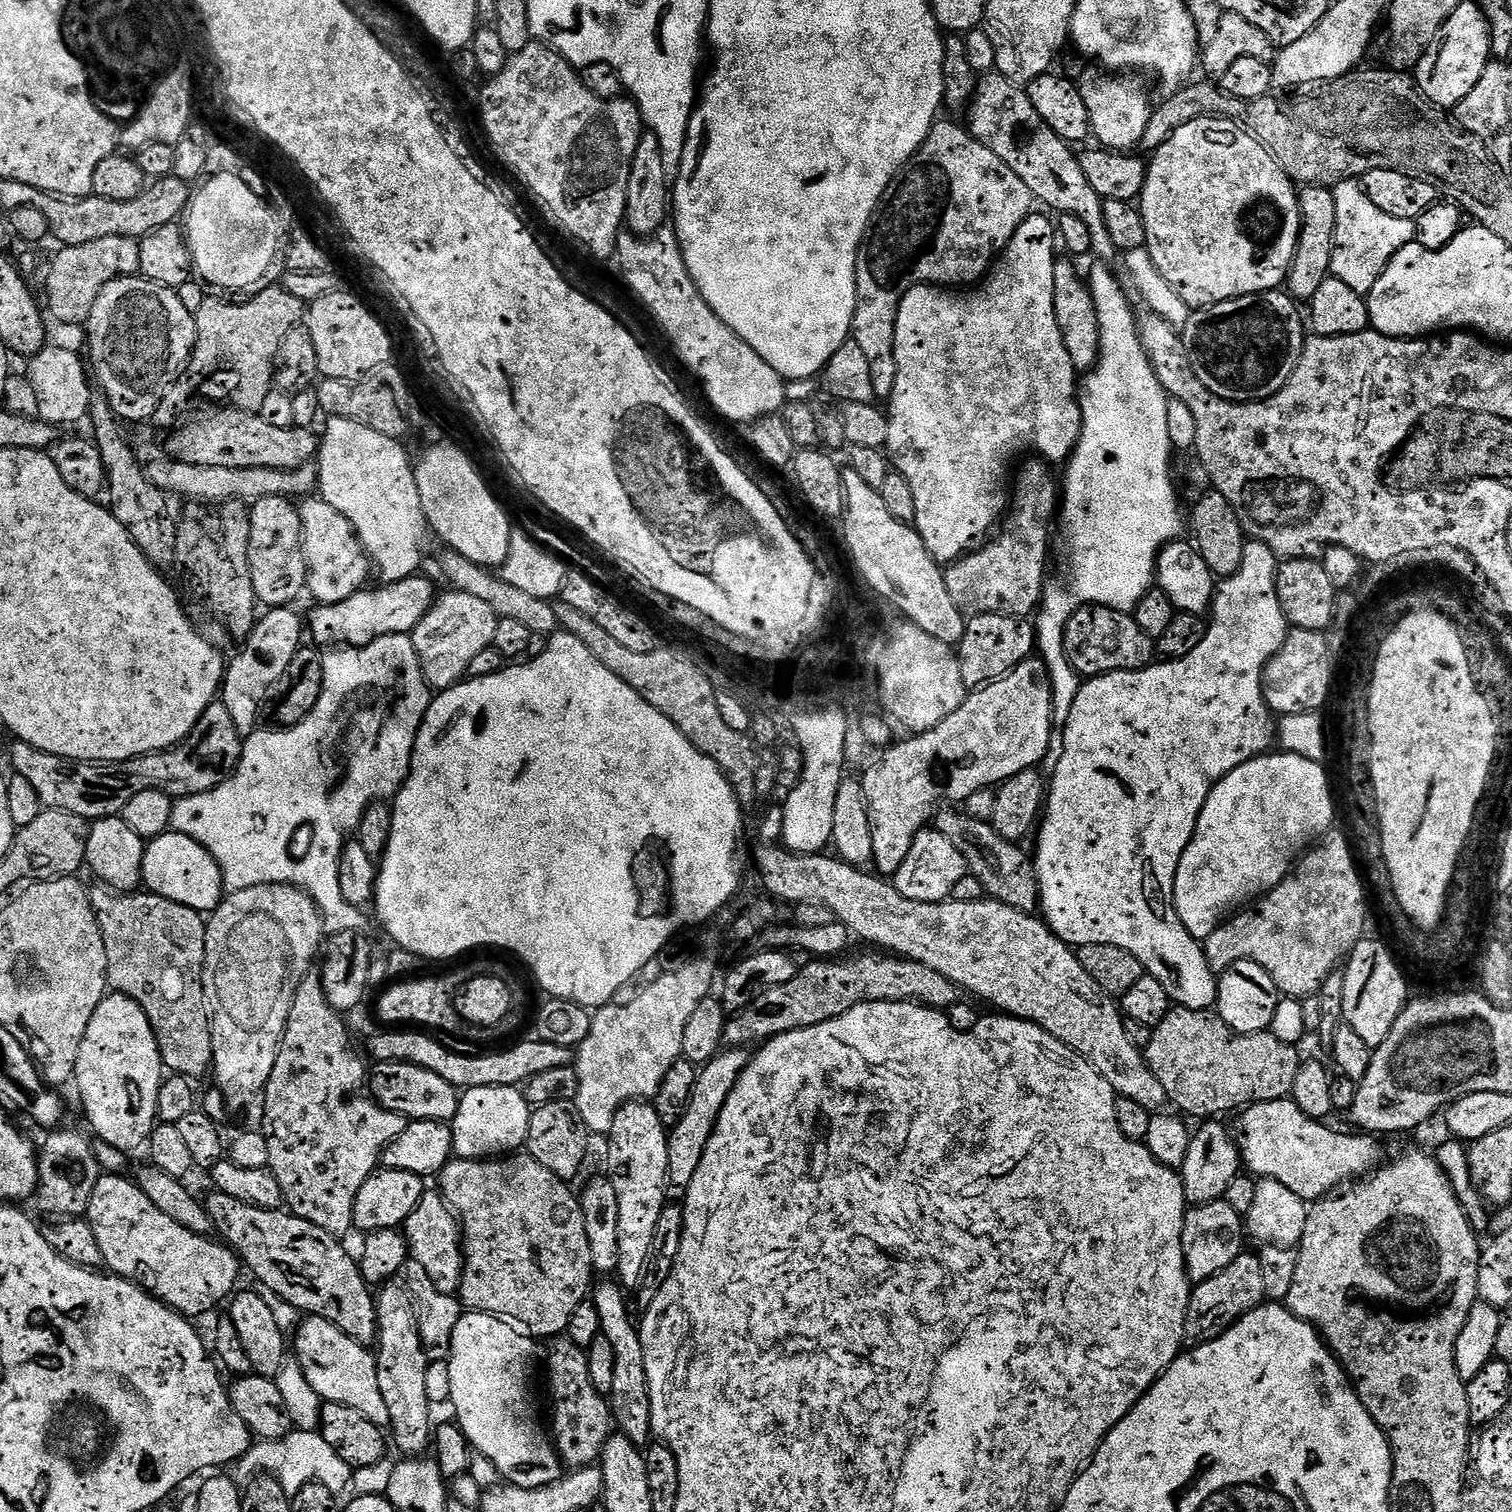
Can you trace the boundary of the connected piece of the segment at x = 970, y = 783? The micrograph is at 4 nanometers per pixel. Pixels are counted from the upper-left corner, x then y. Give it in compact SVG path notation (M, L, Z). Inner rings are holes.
M1033 654L1002 679L969 691L962 706L958 706L950 718L938 722L928 732L909 735L909 740L885 747L877 755L881 756L862 775L870 814L870 838L874 838L871 867L881 877L895 877L898 866L902 866L902 862L906 862L906 854L910 854L910 846L914 846L914 838L929 827L941 807L944 784L948 787L949 798L960 802L967 802L970 794L978 794L978 790L983 788L995 789L1014 778L1014 774L1022 774L1022 770L1040 766L1044 756L1049 755L1053 731L1052 679L1048 677L1048 667L1043 660ZM940 764L952 764L952 768L943 772Z

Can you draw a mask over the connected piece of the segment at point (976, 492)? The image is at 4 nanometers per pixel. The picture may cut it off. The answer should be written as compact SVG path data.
M1030 215L1026 218L1026 222L1022 222L1022 226L1018 226L1014 238L1010 238L1010 242L1004 247L1003 252L975 290L949 290L944 286L919 284L916 288L911 288L906 298L902 298L900 303L894 334L894 362L898 362L898 382L894 382L894 394L886 402L890 426L886 455L891 467L902 473L906 482L910 482L910 491L914 494L916 533L922 538L926 550L930 550L932 557L941 566L947 566L953 560L967 556L997 527L998 521L1005 515L1010 503L1008 467L1019 452L1032 451L1028 453L1035 454L1041 460L1047 460L1053 466L1059 466L1071 457L1076 443L1080 441L1082 414L1080 401L1077 399L1078 373L1074 362L1070 362L1070 354L1066 354L1066 342L1062 342L1062 334L1054 318L1054 266L1058 259L1057 253L1055 254L1056 244L1058 248L1057 236L1058 228L1053 221L1051 224L1044 216Z

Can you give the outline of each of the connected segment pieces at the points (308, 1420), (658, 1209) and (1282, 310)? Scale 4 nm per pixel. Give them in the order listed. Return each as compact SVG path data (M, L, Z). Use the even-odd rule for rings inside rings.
M295 1362L285 1363L282 1371L274 1377L279 1393L283 1395L286 1408L289 1411L293 1425L299 1430L294 1430L289 1436L280 1440L260 1440L253 1443L252 1449L238 1461L234 1468L234 1476L237 1481L248 1482L263 1474L273 1476L282 1486L282 1490L288 1492L289 1497L298 1494L302 1486L307 1484L321 1484L326 1490L343 1494L349 1491L353 1483L353 1469L326 1443L326 1438L319 1434L320 1426L320 1396L306 1380L306 1374L302 1372L299 1364ZM300 1428L304 1432L300 1432Z
M648 1102L624 1104L614 1114L612 1129L607 1132L608 1169L607 1175L618 1194L618 1266L615 1275L625 1289L635 1290L643 1280L654 1246L655 1231L666 1201L670 1196L668 1187L668 1133L664 1119L656 1113L655 1107Z
M1273 290L1230 298L1226 302L1212 304L1209 308L1195 309L1182 325L1182 335L1190 366L1194 374L1198 374L1202 386L1206 386L1210 394L1218 394L1218 398L1235 404L1258 402L1278 394L1294 374L1298 358L1304 349L1306 324L1302 319L1301 309L1299 312L1296 308L1299 308L1297 301L1287 291Z

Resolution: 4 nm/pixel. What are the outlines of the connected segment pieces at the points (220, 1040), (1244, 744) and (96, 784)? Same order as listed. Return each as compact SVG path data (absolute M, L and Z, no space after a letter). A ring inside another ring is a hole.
M263 884L225 895L206 921L204 988L212 1024L211 1071L216 1072L215 1087L225 1101L240 1108L247 1100L255 1096L257 1099L268 1085L274 1062L278 1062L278 1050L290 1018L290 1006L294 1006L294 994L304 977L313 971L316 955L317 960L321 955L326 940L324 917L304 889L292 884Z
M1249 539L1242 550L1242 566L1238 566L1238 570L1232 576L1225 576L1217 583L1216 594L1212 597L1210 619L1207 621L1202 642L1198 642L1196 649L1186 654L1186 658L1171 662L1153 662L1137 672L1111 672L1109 676L1088 678L1081 683L1074 698L1074 706L1070 706L1070 718L1062 725L1064 750L1059 753L1057 760L1060 761L1052 772L1052 780L1050 776L1046 807L1038 824L1034 863L1036 877L1040 883L1040 908L1043 919L1053 934L1065 944L1075 946L1077 949L1091 944L1109 944L1122 946L1122 950L1130 950L1130 954L1134 954L1134 958L1142 962L1145 973L1158 978L1158 982L1166 986L1166 994L1172 999L1173 1005L1195 1012L1203 1012L1215 1005L1218 976L1210 970L1206 962L1201 941L1193 938L1178 918L1174 906L1174 878L1178 862L1196 829L1198 814L1202 814L1202 806L1206 806L1206 798L1212 793L1212 787L1246 761L1265 755L1271 749L1268 747L1274 744L1274 713L1264 700L1262 678L1264 668L1270 662L1270 658L1278 654L1290 631L1290 625L1282 614L1282 606L1276 593L1277 567L1276 552L1262 542Z
M222 702L211 704L196 723L195 730L180 744L167 748L164 752L151 752L145 756L135 756L129 760L120 760L117 764L90 764L83 760L63 760L54 754L46 754L26 742L16 740L12 748L11 771L26 778L35 793L41 799L44 808L66 810L70 814L78 814L89 822L95 822L107 816L118 816L123 813L126 802L134 798L134 794L142 794L142 790L162 790L167 796L179 798L206 794L214 786L226 782L238 766L240 755L244 749L244 740L238 734L238 726L230 719L230 710Z

